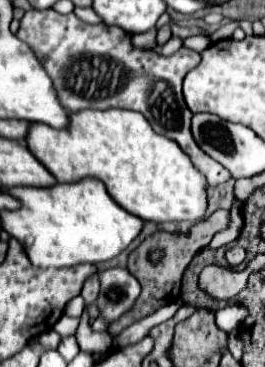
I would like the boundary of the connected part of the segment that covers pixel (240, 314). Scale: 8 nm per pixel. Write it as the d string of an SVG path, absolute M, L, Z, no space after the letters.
M228 305L228 307L216 311L216 325L222 331L228 333L228 331L236 329L246 317L248 317L248 309L246 307L242 307L242 305Z

